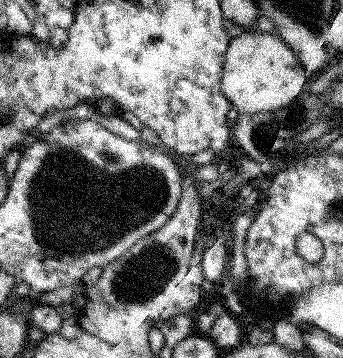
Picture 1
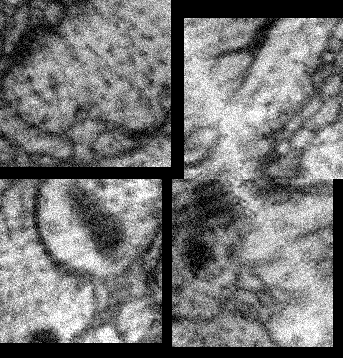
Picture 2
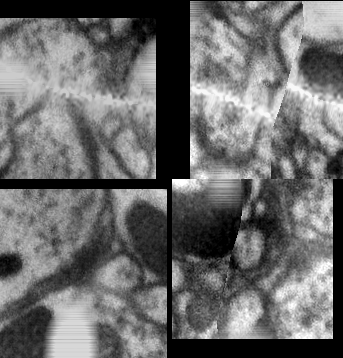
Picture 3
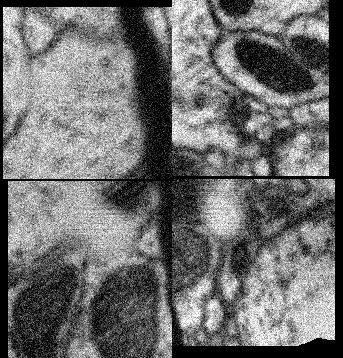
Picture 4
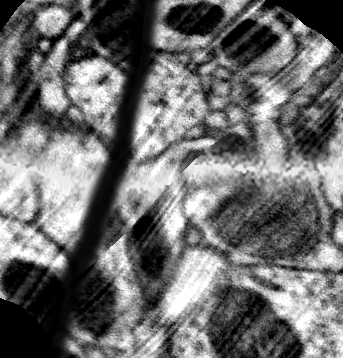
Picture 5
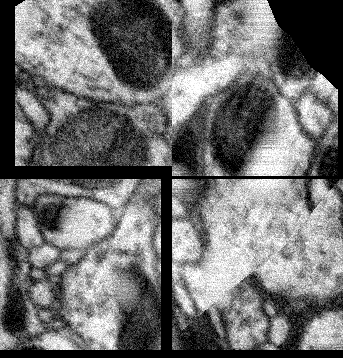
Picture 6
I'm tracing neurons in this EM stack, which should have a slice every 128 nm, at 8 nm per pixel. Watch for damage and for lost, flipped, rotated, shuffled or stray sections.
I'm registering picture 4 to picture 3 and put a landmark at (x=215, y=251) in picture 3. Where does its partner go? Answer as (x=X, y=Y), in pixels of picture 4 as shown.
(x=177, y=216)

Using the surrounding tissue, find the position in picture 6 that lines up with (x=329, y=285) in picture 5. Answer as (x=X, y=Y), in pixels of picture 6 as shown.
(x=48, y=68)

